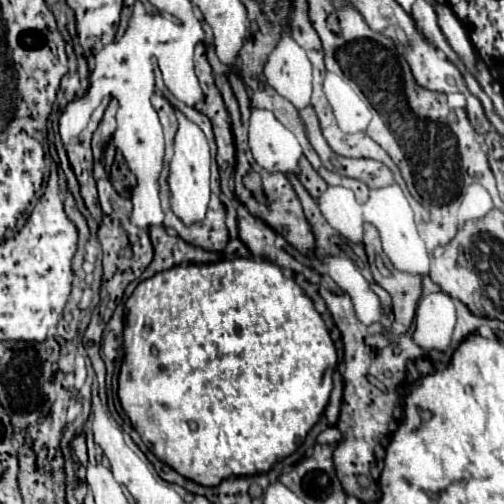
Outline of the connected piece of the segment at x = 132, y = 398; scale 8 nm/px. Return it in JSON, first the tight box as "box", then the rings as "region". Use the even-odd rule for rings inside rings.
{"box":[118,257,336,486],"region":[[[236,257],[205,264],[180,264],[176,268],[154,274],[142,280],[126,302],[126,328],[124,328],[124,362],[118,376],[118,398],[122,410],[128,414],[132,426],[140,434],[142,442],[154,452],[158,460],[174,468],[184,478],[202,484],[218,486],[228,476],[250,476],[272,468],[280,458],[290,456],[296,450],[296,440],[304,440],[310,428],[320,420],[332,386],[324,384],[324,374],[336,364],[336,348],[326,330],[322,316],[316,312],[314,302],[304,294],[294,278],[286,278],[282,268],[263,257]],[[156,346],[158,354],[152,354]]]}

